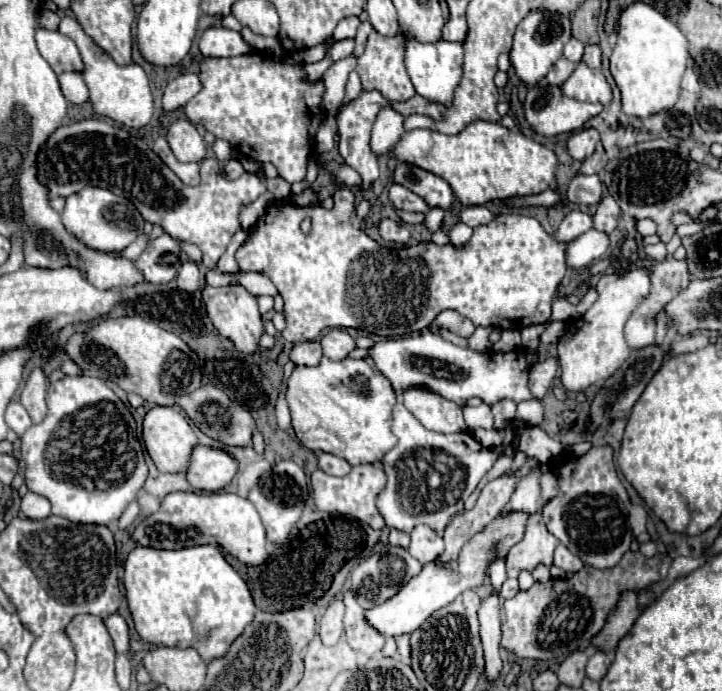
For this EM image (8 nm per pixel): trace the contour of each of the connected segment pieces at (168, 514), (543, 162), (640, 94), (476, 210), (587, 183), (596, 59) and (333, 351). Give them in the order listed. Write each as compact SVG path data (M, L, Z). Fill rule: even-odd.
M173 492L165 496L159 512L143 518L143 522L133 532L133 538L141 546L165 550L179 550L197 544L219 544L247 566L261 566L269 558L265 528L255 506L247 498L229 492Z
M473 122L457 136L445 136L431 130L405 132L395 144L395 158L447 180L463 206L539 194L555 184L557 168L553 150L523 136L516 128L509 130L491 122Z
M635 2L623 10L619 40L611 54L611 74L621 90L625 114L649 118L673 108L682 90L683 74L689 68L695 71L694 60L687 50L687 38L669 18L643 2Z
M467 206L461 208L458 221L467 224L467 226L481 226L495 219L495 215L487 210L485 206Z
M597 174L593 176L575 176L567 188L567 200L579 206L599 204L603 196L603 184Z
M585 46L585 54L583 54L583 62L589 68L601 68L601 50L599 46Z
M333 328L327 334L323 334L321 346L323 346L323 354L327 358L331 358L331 360L343 360L355 348L355 340L351 338L351 334L347 330Z

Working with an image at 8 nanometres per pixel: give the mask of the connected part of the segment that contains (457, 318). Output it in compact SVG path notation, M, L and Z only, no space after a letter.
M445 310L441 312L437 318L435 318L435 324L439 328L447 328L449 332L457 334L457 336L463 336L463 338L469 338L473 332L475 332L475 326L471 324L471 320L463 318L459 312L455 310Z

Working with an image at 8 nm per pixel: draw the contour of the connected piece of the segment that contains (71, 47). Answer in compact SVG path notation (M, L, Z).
M43 28L37 30L35 38L37 38L37 48L39 48L41 56L51 64L51 68L57 74L71 72L71 70L75 70L75 72L83 70L83 60L71 38L59 34L59 32L43 30Z

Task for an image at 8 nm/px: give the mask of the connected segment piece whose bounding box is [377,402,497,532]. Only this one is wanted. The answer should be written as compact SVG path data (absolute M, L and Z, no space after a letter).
M401 402L393 408L393 434L399 442L383 458L383 470L389 480L377 502L387 526L411 532L415 526L427 524L435 532L443 532L451 518L463 512L465 498L493 466L497 452L481 446L471 432L441 434L427 430Z

